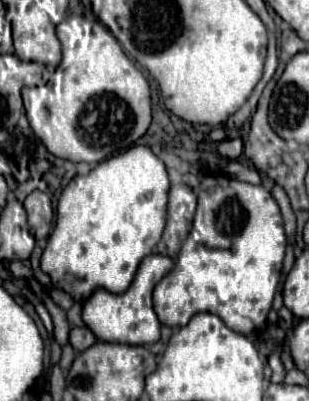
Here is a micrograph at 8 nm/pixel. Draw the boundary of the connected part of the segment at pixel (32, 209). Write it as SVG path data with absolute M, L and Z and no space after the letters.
M32 191L26 201L24 201L24 209L28 213L28 223L30 223L30 233L36 235L36 229L42 225L48 227L52 221L52 207L50 207L50 199L46 193L42 191Z

